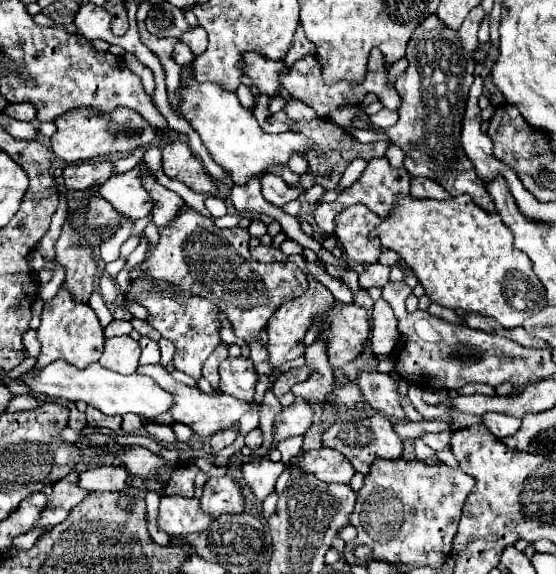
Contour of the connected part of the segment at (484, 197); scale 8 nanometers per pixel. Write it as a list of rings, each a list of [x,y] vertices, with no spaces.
[[[434,17],[434,21],[428,19],[416,29],[416,35],[408,41],[404,57],[408,61],[408,69],[396,81],[396,89],[402,97],[402,105],[398,109],[400,119],[394,127],[386,131],[390,141],[404,151],[404,167],[410,171],[412,177],[422,175],[434,179],[452,197],[466,193],[482,209],[494,213],[494,203],[458,141],[468,91],[474,83],[472,53],[464,51],[462,57],[458,31],[446,29],[446,25],[442,25],[442,21]]]

